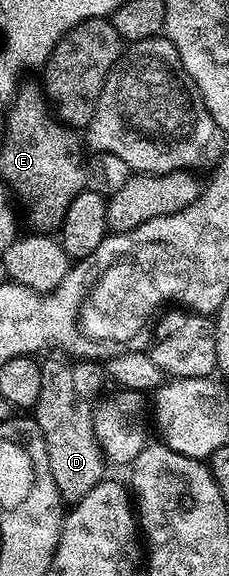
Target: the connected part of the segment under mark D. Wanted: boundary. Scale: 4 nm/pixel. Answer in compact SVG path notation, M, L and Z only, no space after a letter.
M49 358L41 362L41 371L43 372L41 391L39 400L32 408L31 417L39 424L39 432L45 441L47 456L51 464L51 476L55 480L55 488L59 488L62 503L76 504L83 496L87 496L87 492L91 492L91 488L95 488L106 477L107 459L97 443L93 427L93 410L85 403L85 398L77 387L77 378L73 375L72 368L61 358Z

